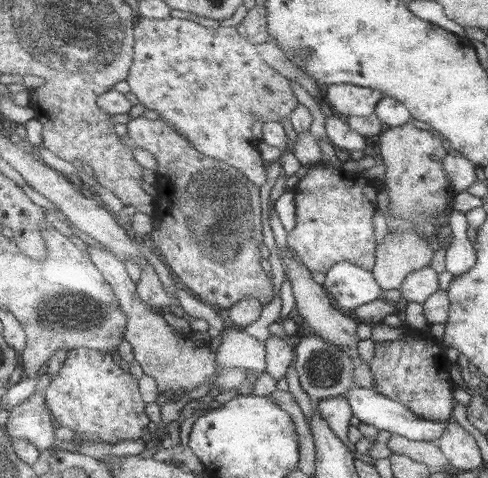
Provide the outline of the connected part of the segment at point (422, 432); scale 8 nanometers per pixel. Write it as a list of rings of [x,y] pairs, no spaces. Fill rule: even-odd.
[[[357,386],[355,389],[349,390],[345,395],[349,397],[354,416],[361,422],[371,424],[378,430],[387,430],[393,435],[398,434],[409,440],[434,442],[439,442],[441,436],[447,430],[447,422],[430,421],[419,417],[404,404],[387,398],[387,396],[377,392],[377,390]]]

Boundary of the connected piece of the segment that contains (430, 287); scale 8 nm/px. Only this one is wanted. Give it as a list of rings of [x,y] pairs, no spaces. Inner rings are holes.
[[[433,267],[415,270],[407,276],[400,288],[402,302],[418,302],[421,305],[437,291],[439,291],[439,273]]]

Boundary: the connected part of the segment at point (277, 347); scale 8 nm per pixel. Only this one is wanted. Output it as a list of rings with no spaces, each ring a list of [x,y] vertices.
[[[270,336],[266,340],[267,346],[267,373],[277,382],[286,377],[289,368],[296,362],[296,344],[287,343],[283,337]]]

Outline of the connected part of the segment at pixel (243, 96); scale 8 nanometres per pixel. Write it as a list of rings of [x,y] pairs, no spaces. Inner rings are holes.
[[[171,17],[164,18],[163,20],[157,20],[157,18],[139,18],[134,30],[135,35],[135,54],[134,54],[134,66],[131,68],[129,79],[126,81],[131,89],[131,92],[137,97],[140,104],[151,111],[157,111],[161,116],[161,120],[171,122],[180,134],[183,134],[187,140],[189,140],[200,152],[207,156],[211,156],[216,160],[227,162],[231,166],[239,169],[243,174],[253,181],[257,187],[261,188],[265,182],[267,182],[266,164],[259,152],[260,141],[253,136],[251,128],[255,124],[255,119],[261,118],[264,123],[267,121],[279,122],[283,118],[290,118],[291,114],[300,106],[292,87],[290,86],[290,80],[287,80],[285,76],[281,76],[277,70],[273,70],[267,62],[260,58],[259,52],[257,52],[257,46],[254,43],[250,43],[239,32],[238,27],[223,27],[216,28],[205,27],[197,22],[191,20]]]

